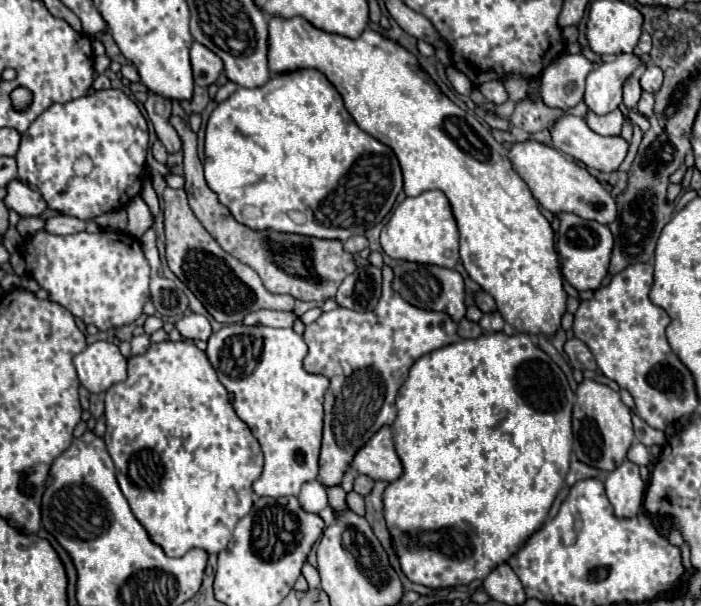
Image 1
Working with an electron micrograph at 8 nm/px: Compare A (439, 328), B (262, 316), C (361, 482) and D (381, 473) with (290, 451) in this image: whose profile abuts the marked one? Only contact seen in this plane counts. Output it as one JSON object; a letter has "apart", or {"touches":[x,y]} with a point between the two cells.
{"A":{"touches":[322,401]},"B":{"touches":[266,325]},"C":"apart","D":"apart"}

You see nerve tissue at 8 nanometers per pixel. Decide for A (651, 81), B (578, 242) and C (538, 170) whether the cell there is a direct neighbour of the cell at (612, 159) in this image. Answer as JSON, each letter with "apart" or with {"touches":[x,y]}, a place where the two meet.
{"A":"apart","B":"apart","C":{"touches":[567,156]}}

